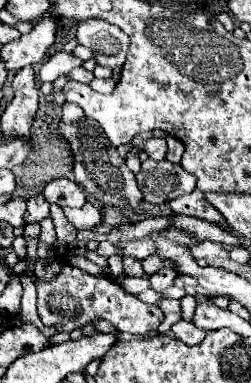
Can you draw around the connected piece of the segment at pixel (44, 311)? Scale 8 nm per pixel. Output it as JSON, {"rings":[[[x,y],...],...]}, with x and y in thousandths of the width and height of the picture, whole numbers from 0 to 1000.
{"rings":[[[255,689],[239,715],[199,742],[151,742],[151,820],[175,851],[279,872],[303,856],[335,856],[382,836],[430,836],[470,867],[590,872],[629,862],[653,820],[629,799],[590,799],[494,762],[494,752],[438,726],[375,726],[319,700]]]}

